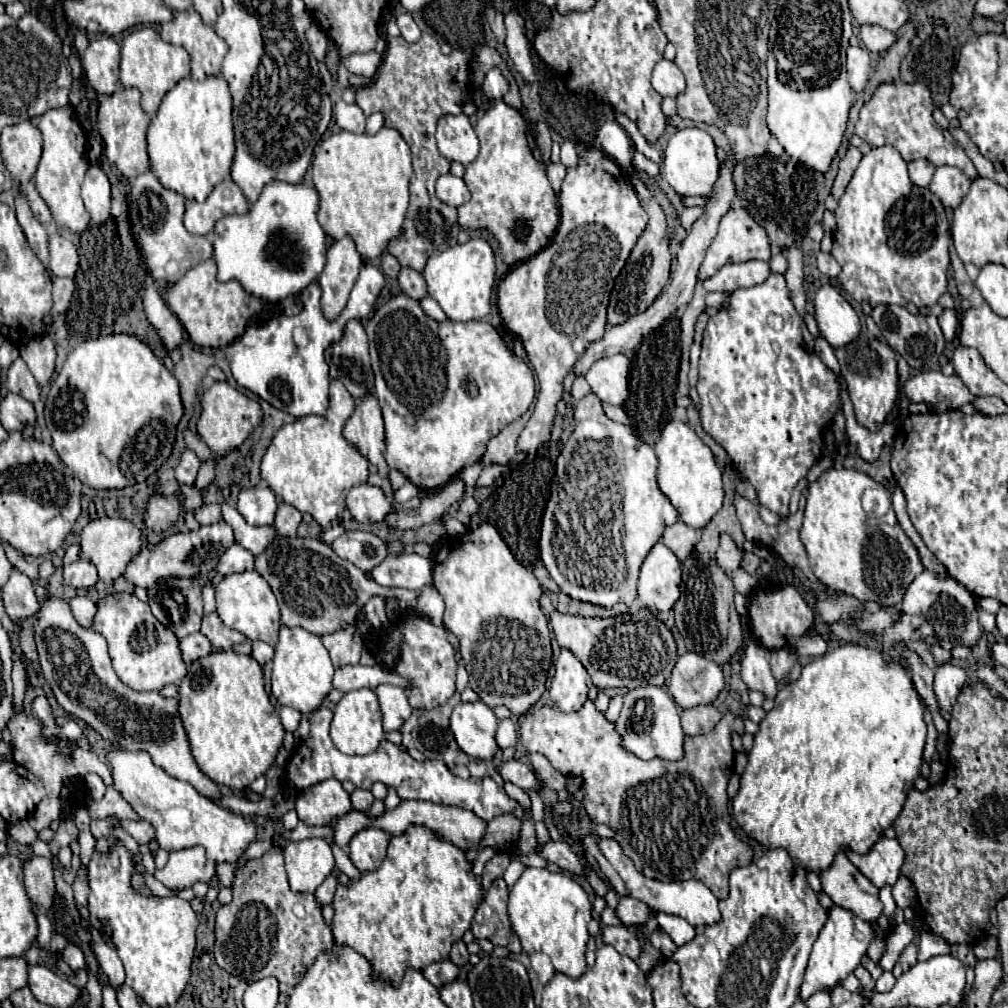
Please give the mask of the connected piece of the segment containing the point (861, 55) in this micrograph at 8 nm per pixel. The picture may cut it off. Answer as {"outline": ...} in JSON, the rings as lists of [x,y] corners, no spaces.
{"outline":[[[859,45],[847,49],[847,81],[855,93],[861,93],[873,73],[869,51]]]}

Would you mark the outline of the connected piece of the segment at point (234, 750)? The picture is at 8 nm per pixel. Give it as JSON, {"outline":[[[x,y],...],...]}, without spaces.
{"outline":[[[215,651],[215,653],[207,655],[205,659],[191,663],[187,677],[185,677],[185,679],[181,681],[181,685],[179,685],[179,713],[181,713],[181,719],[183,719],[185,731],[187,731],[187,735],[189,735],[191,753],[193,753],[195,761],[199,763],[201,771],[203,771],[207,777],[211,777],[215,783],[223,783],[223,785],[229,787],[229,789],[243,789],[243,787],[249,787],[259,775],[265,775],[265,771],[273,765],[273,761],[275,761],[275,757],[277,757],[277,753],[279,753],[279,747],[283,745],[285,729],[283,729],[283,725],[281,725],[277,707],[271,705],[271,699],[269,699],[269,695],[267,695],[267,691],[265,691],[265,677],[263,677],[261,665],[259,665],[251,655],[237,655],[237,653],[231,653],[231,651]]]}

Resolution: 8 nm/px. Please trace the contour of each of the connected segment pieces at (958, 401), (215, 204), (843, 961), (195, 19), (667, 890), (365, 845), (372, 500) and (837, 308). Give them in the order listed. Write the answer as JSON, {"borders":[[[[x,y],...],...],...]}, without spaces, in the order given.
{"borders":[[[[923,371],[909,377],[905,395],[909,401],[931,405],[937,413],[959,409],[975,399],[957,375],[947,377],[941,371]]],[[[221,181],[213,193],[203,201],[189,201],[185,209],[185,227],[189,233],[197,235],[209,235],[213,231],[215,221],[219,221],[225,215],[235,213],[247,213],[249,201],[241,193],[241,189],[231,181]]],[[[833,905],[833,909],[829,909],[827,923],[813,945],[813,951],[805,969],[805,977],[801,983],[801,991],[799,991],[801,1001],[807,1001],[817,991],[831,991],[839,981],[843,981],[849,973],[853,973],[853,969],[861,963],[861,957],[865,955],[871,939],[873,939],[873,931],[867,921],[861,921],[851,911],[845,911],[843,907]]],[[[177,11],[175,19],[161,25],[161,39],[183,47],[191,55],[191,77],[207,79],[221,73],[227,45],[211,25],[205,25],[197,11]]],[[[601,839],[601,851],[603,855],[609,859],[609,863],[617,869],[619,877],[623,879],[625,887],[627,887],[627,895],[635,897],[639,901],[645,901],[653,911],[661,911],[661,913],[669,913],[669,915],[679,915],[683,919],[687,919],[693,927],[697,925],[713,925],[717,921],[721,921],[721,913],[719,913],[719,899],[711,893],[711,889],[707,885],[703,885],[697,879],[689,879],[689,881],[671,881],[671,883],[663,883],[663,881],[655,881],[655,879],[647,879],[641,871],[635,869],[633,861],[629,861],[629,857],[625,857],[623,849],[619,847],[619,843],[615,839]]],[[[365,827],[353,835],[349,843],[349,857],[361,873],[379,869],[381,861],[385,859],[385,851],[389,843],[387,839],[389,837],[377,827]]],[[[363,483],[349,491],[347,509],[355,521],[369,525],[369,523],[381,523],[393,509],[393,505],[387,501],[387,497],[379,487]]],[[[823,285],[817,291],[813,305],[819,331],[833,349],[859,337],[861,321],[849,301],[835,287]]]]}

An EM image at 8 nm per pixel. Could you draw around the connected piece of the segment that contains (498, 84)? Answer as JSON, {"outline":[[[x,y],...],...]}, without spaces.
{"outline":[[[493,67],[487,75],[485,75],[485,81],[483,81],[483,91],[489,99],[503,99],[503,95],[509,91],[509,81],[503,77],[501,69]]]}

